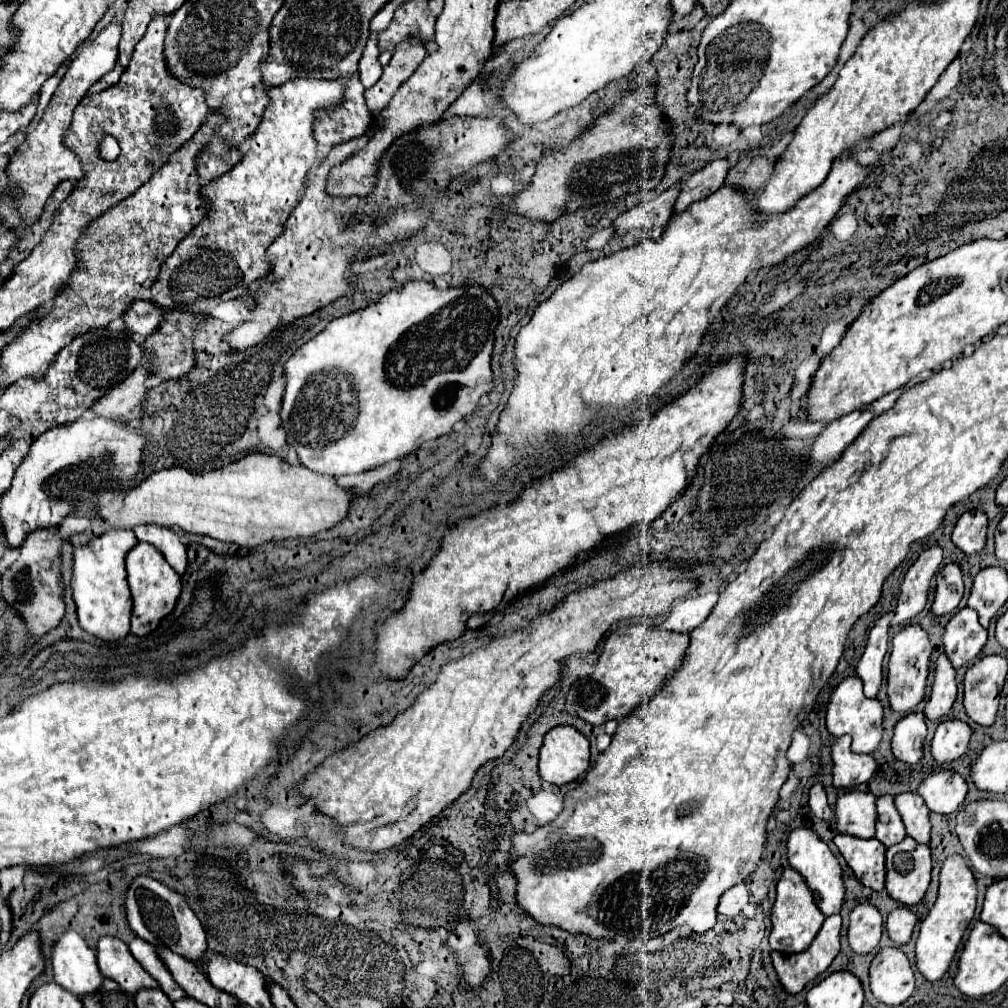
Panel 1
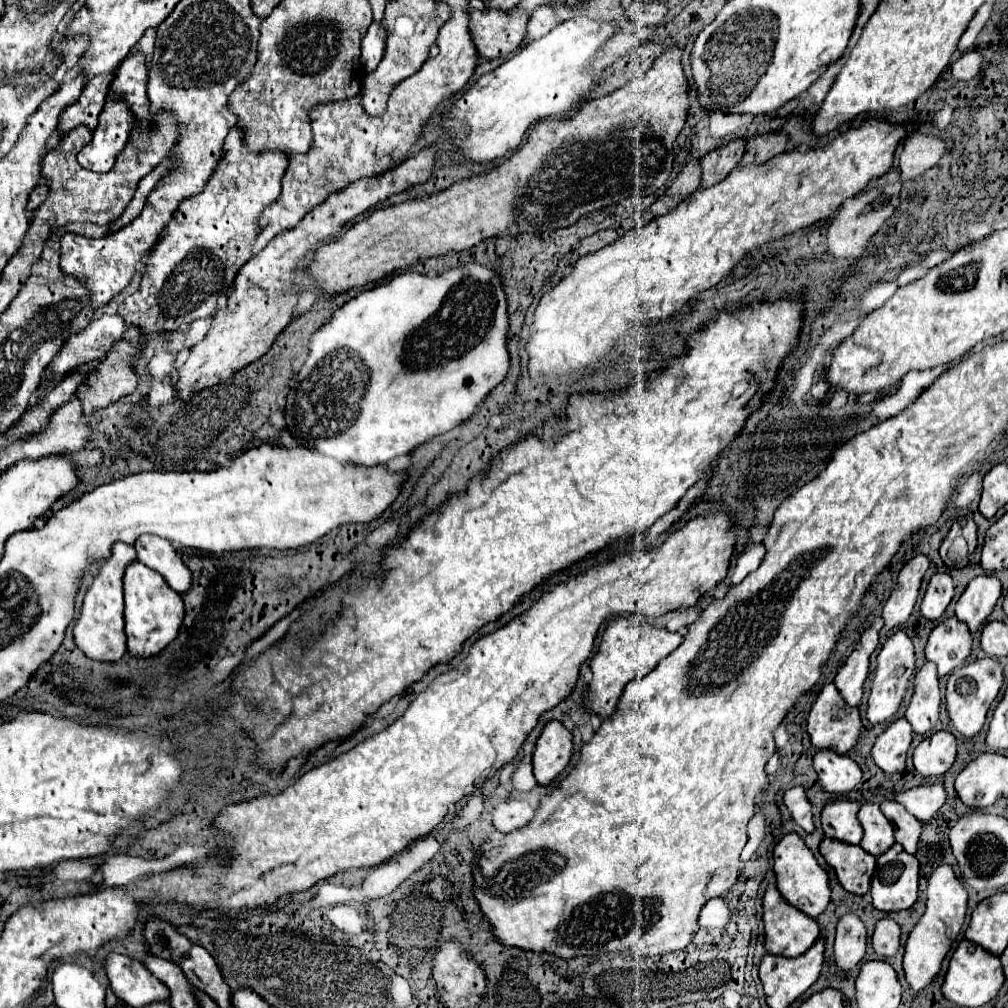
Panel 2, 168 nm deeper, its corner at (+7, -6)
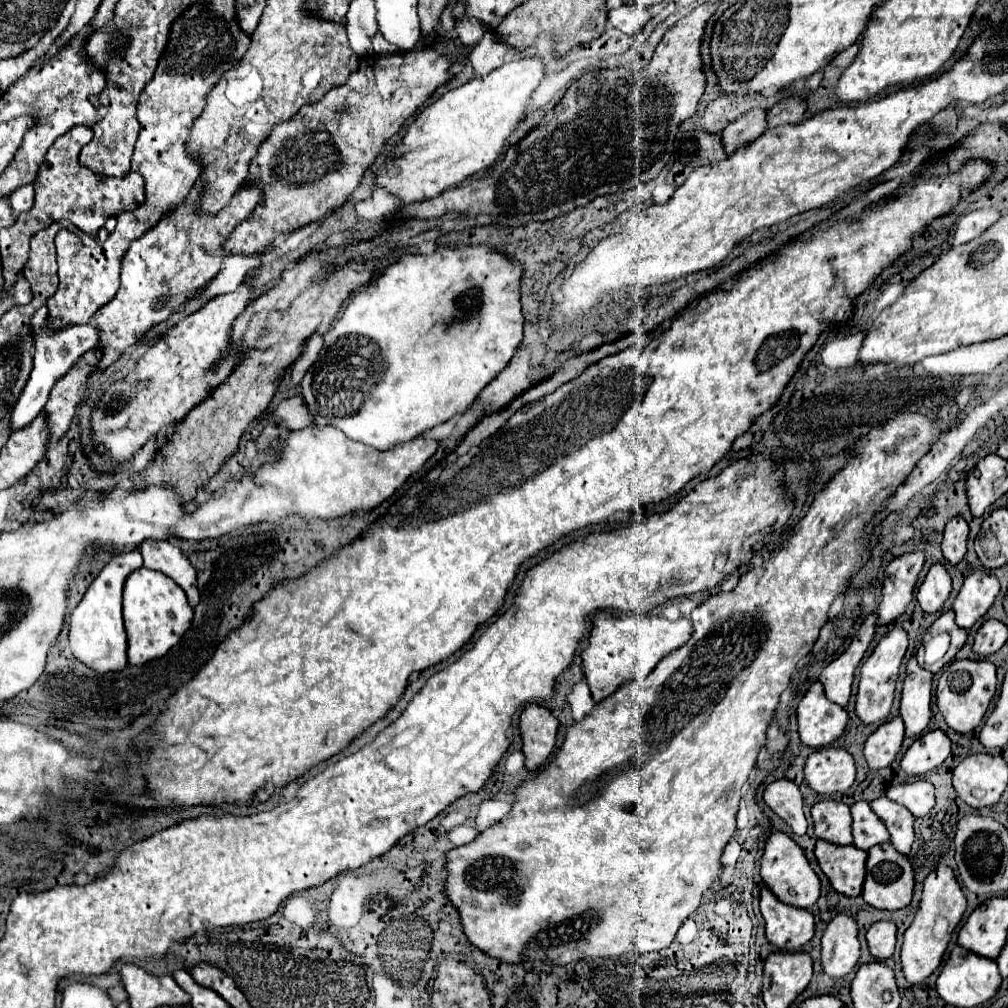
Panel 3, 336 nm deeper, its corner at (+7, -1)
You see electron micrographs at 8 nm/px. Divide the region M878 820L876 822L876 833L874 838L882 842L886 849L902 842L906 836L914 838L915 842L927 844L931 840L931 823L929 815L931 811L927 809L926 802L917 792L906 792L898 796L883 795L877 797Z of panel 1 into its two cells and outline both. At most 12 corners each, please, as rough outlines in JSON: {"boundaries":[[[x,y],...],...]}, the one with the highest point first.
{"boundaries":[[[917,792],[895,797],[906,835],[931,840],[926,802]],[[895,796],[877,797],[874,838],[888,849],[906,838]]]}

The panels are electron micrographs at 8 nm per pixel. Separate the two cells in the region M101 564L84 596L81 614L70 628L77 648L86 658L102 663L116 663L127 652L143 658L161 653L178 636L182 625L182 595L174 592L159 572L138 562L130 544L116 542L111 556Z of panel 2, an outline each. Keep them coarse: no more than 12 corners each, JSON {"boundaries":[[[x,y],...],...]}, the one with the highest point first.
{"boundaries":[[[116,542],[70,628],[86,658],[127,653],[122,578],[138,558]],[[138,561],[122,583],[127,652],[156,656],[178,636],[183,597]]]}

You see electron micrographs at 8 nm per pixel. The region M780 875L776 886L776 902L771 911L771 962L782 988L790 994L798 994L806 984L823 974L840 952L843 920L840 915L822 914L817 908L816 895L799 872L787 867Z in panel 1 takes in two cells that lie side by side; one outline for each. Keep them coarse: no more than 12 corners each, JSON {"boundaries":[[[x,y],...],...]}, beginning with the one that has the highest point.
{"boundaries":[[[791,867],[771,911],[772,951],[806,950],[826,917]],[[840,915],[827,916],[802,953],[772,951],[786,992],[798,994],[841,950]]]}

